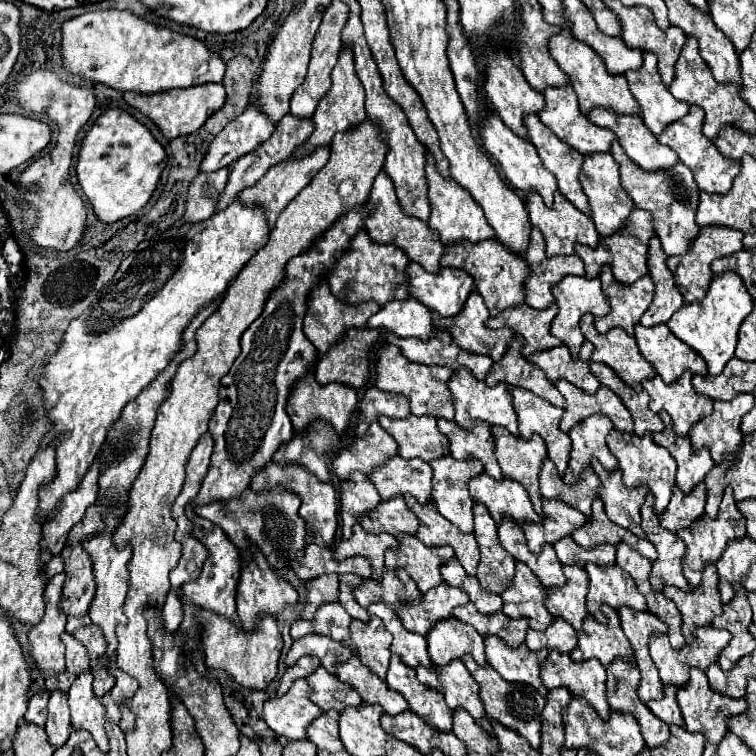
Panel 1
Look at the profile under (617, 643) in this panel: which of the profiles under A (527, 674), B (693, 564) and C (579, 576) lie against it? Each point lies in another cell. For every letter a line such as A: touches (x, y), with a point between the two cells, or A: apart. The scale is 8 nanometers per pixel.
A: apart
B: apart
C: touches (583, 622)

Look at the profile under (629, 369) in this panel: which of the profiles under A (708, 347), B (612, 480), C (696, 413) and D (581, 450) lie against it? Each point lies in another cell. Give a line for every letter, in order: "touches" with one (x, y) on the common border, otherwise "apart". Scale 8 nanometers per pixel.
A: apart
B: apart
C: touches (646, 379)
D: apart

